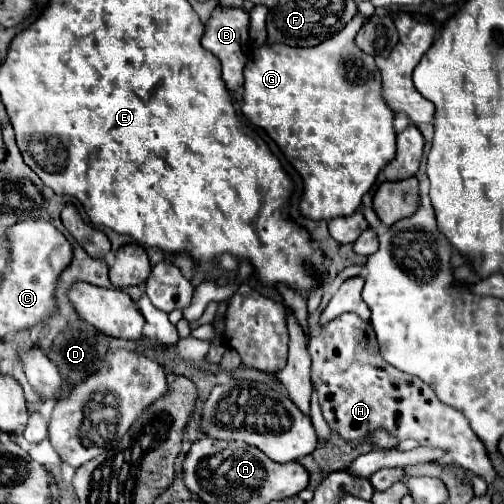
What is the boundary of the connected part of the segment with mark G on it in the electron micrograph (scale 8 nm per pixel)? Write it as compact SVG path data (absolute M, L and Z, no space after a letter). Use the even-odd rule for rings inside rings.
M359 2L355 18L353 18L347 26L343 26L343 30L339 30L339 34L335 34L335 38L327 38L327 42L321 42L319 46L313 46L313 48L303 48L303 50L299 50L299 48L291 48L291 46L283 46L283 44L275 44L275 46L263 44L263 46L259 46L257 50L253 50L253 54L251 54L251 58L247 60L245 70L243 70L243 78L245 78L243 90L245 90L245 92L243 92L243 106L241 106L241 112L243 112L243 116L245 116L251 124L263 128L263 130L269 134L269 138L275 140L275 144L277 144L277 146L281 148L281 152L287 156L287 160L291 162L291 166L293 166L293 168L299 172L299 176L303 178L303 196L301 196L299 204L299 212L301 212L301 216L311 218L311 220L327 220L327 222L329 222L329 220L333 220L333 218L353 214L353 212L361 206L363 194L373 186L373 182L375 182L379 170L381 170L383 166L387 166L387 164L395 158L395 130L393 130L393 116L395 116L395 114L393 114L393 110L391 110L391 108L385 104L385 100L383 100L383 94L381 94L381 74L379 74L379 70L377 70L377 66L375 66L373 56L363 54L363 50L359 50L359 48L355 46L355 36L357 36L359 28L363 26L365 16L369 16L369 14L373 14L373 12L375 12L375 8L373 8L371 2ZM347 74L353 76L353 82L347 78Z

